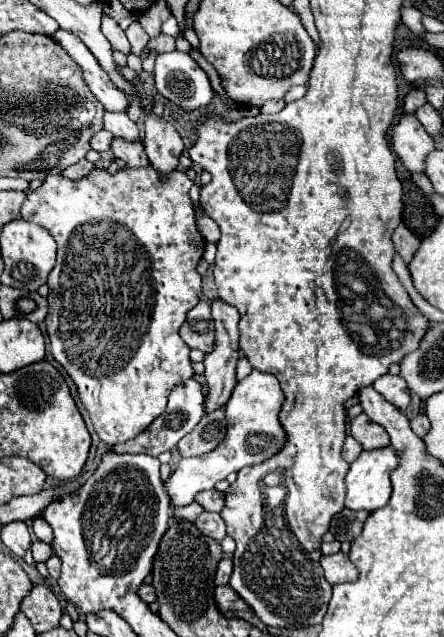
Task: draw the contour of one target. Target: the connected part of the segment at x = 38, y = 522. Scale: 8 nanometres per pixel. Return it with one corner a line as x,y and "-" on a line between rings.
36,517
35,519
32,519
32,521
32,530
36,537
50,545
54,537
49,524
43,519
43,517

